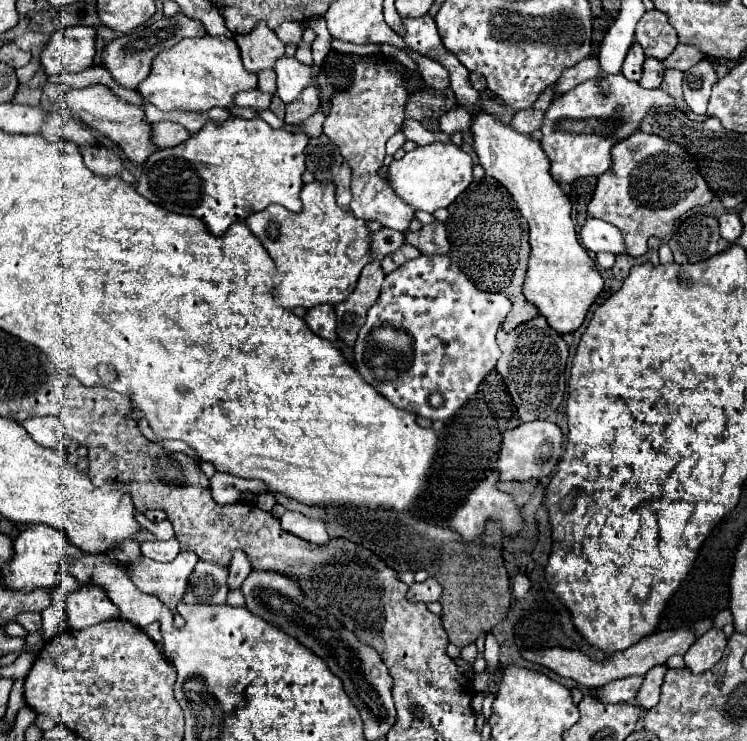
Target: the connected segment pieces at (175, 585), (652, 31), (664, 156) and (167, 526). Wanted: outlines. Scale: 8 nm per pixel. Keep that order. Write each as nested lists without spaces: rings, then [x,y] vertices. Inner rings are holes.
[[[180,550],[174,562],[168,564],[160,564],[150,558],[144,558],[142,564],[130,564],[128,576],[142,592],[156,596],[164,606],[174,610],[186,592],[188,576],[196,562],[198,556],[192,550]]]
[[[650,10],[636,26],[636,42],[644,48],[646,56],[666,60],[678,44],[674,26],[660,10]]]
[[[636,130],[632,136],[614,144],[610,154],[612,166],[598,176],[588,214],[614,224],[624,234],[628,254],[632,256],[646,252],[650,236],[668,236],[688,210],[706,206],[714,198],[694,158],[676,142]]]
[[[135,511],[135,518],[138,518],[138,522],[142,524],[142,528],[150,530],[158,540],[170,540],[174,536],[174,530],[172,530],[172,524],[170,520],[162,520],[162,522],[152,522],[148,520],[144,514]]]

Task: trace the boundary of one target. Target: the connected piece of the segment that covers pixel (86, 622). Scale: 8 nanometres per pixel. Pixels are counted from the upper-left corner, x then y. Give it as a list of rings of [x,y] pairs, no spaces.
[[[82,586],[80,590],[72,592],[68,596],[66,612],[70,618],[70,626],[76,630],[120,616],[118,608],[108,600],[108,596],[94,586]]]

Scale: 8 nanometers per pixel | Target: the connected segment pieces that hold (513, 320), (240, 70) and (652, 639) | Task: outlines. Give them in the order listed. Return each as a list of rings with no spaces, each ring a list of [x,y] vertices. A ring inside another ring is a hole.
[[[484,176],[482,180],[472,182],[450,206],[448,206],[448,220],[446,220],[446,230],[450,236],[450,258],[458,264],[458,268],[474,282],[474,286],[478,286],[480,290],[486,292],[502,292],[510,302],[512,302],[512,310],[508,312],[508,316],[502,322],[502,330],[504,332],[512,332],[516,326],[532,320],[538,316],[538,310],[534,308],[534,304],[530,304],[524,294],[522,294],[522,284],[526,278],[526,268],[528,268],[528,254],[530,254],[530,244],[528,244],[528,224],[522,218],[522,214],[518,212],[512,196],[508,194],[508,190],[494,178]]]
[[[206,34],[202,38],[186,38],[176,46],[162,50],[154,58],[154,68],[138,86],[138,92],[146,96],[158,110],[206,112],[212,106],[230,106],[236,92],[256,88],[256,84],[256,74],[246,72],[242,66],[236,40]]]
[[[678,626],[674,630],[664,630],[664,632],[656,632],[656,634],[650,634],[646,638],[642,638],[638,644],[622,650],[622,652],[614,652],[612,656],[604,658],[602,662],[596,662],[592,658],[588,658],[586,654],[578,652],[578,650],[568,650],[568,648],[544,648],[544,650],[538,650],[538,652],[532,652],[532,650],[524,650],[522,652],[522,658],[524,660],[530,660],[530,662],[536,662],[540,666],[546,666],[550,668],[552,672],[556,672],[558,676],[564,676],[564,678],[572,678],[576,680],[578,684],[582,686],[588,686],[588,688],[600,688],[612,680],[618,680],[618,678],[626,678],[626,676],[632,676],[632,674],[640,674],[644,676],[652,666],[656,664],[664,664],[670,656],[674,654],[684,654],[690,644],[696,640],[696,634],[692,628],[686,628],[686,626]]]

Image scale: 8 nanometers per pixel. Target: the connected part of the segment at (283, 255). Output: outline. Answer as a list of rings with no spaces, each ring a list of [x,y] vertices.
[[[332,182],[304,184],[300,198],[301,212],[290,212],[284,206],[272,204],[266,210],[248,216],[246,226],[260,238],[276,264],[276,272],[282,276],[272,292],[276,306],[334,306],[354,290],[364,264],[372,260],[368,222],[336,204]]]

